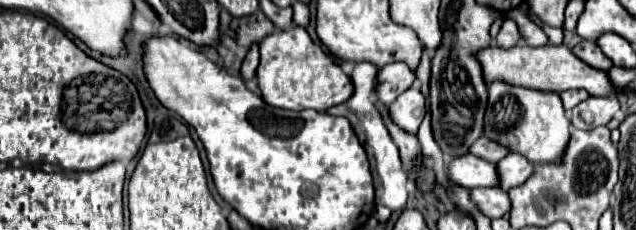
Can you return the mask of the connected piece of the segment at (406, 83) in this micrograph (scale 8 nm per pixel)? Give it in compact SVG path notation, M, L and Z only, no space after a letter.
M395 62L381 68L377 76L377 86L375 86L379 102L389 106L401 92L405 92L411 86L413 80L415 80L415 74L409 70L407 64Z

